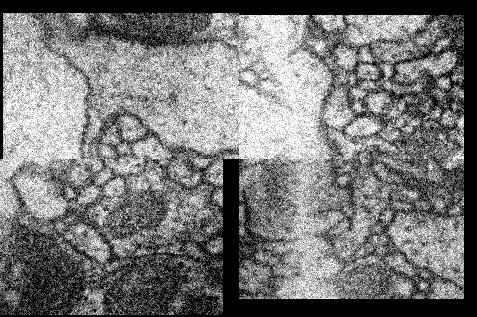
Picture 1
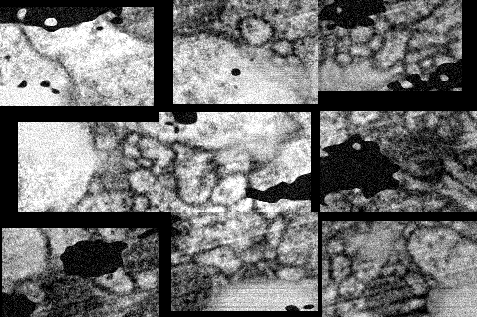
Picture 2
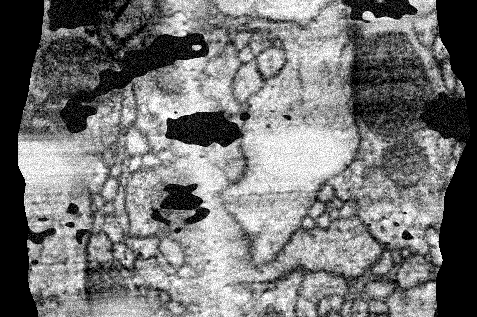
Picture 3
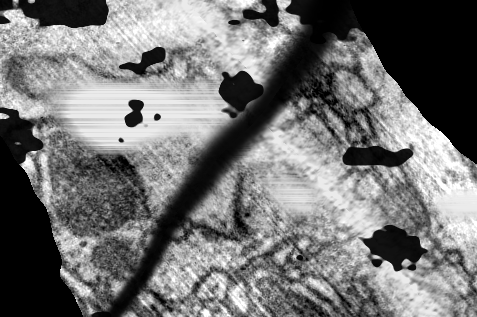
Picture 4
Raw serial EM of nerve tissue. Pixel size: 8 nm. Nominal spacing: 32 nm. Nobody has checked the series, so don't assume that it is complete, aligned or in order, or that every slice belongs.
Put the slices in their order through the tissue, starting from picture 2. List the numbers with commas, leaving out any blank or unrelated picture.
2, 4, 1, 3

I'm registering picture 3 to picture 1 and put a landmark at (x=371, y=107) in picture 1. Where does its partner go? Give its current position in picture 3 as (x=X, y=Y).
(x=324, y=316)

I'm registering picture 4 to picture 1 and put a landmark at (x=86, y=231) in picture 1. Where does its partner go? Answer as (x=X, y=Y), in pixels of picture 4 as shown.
(x=286, y=20)

